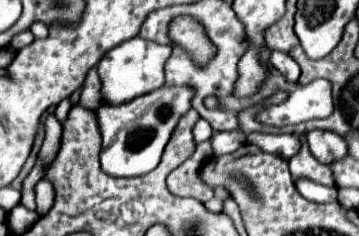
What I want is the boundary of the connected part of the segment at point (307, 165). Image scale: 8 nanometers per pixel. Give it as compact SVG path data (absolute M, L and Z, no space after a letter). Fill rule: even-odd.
M300 134L300 150L290 160L290 172L292 172L294 180L306 176L306 178L310 178L314 182L320 182L320 184L326 184L326 186L334 186L334 176L332 176L330 166L324 166L324 164L316 162L316 158L308 150L306 134Z

